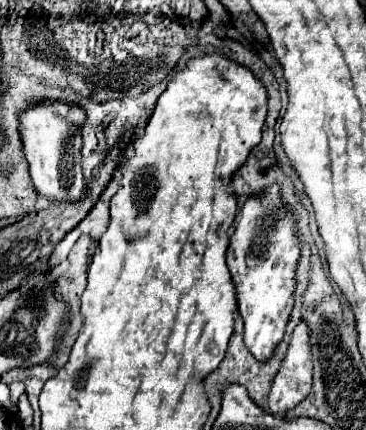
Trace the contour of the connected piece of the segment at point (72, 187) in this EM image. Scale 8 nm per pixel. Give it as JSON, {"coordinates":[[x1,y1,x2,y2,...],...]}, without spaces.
{"coordinates":[[38,101,18,115,18,131,22,151,28,161,30,177,38,193,48,201,78,201,84,193,82,175,82,125,86,111,74,103,64,101]]}

